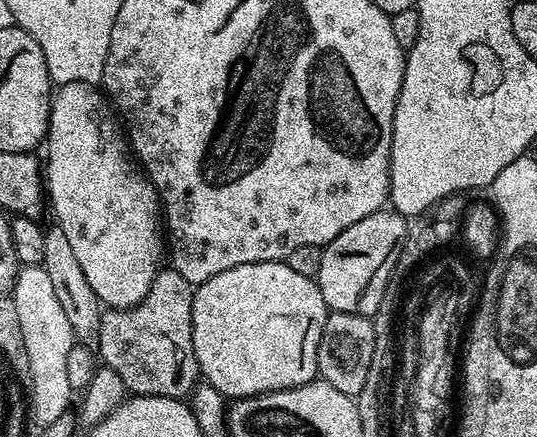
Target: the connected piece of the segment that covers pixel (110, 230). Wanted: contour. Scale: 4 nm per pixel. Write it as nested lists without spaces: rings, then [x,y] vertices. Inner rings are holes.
[[[70,82],[61,84],[55,89],[52,97],[52,109],[48,115],[48,135],[46,137],[46,149],[48,148],[48,160],[46,156],[46,192],[50,197],[50,210],[56,214],[55,223],[66,234],[66,239],[70,241],[70,246],[74,250],[74,255],[78,258],[82,270],[86,273],[86,279],[90,281],[90,286],[94,294],[98,294],[101,305],[108,308],[133,308],[150,290],[157,272],[161,271],[160,255],[166,252],[166,236],[162,231],[162,205],[160,195],[157,194],[155,186],[148,178],[148,173],[138,163],[127,139],[125,129],[114,111],[113,105],[106,99],[105,93],[95,84],[86,82]]]

